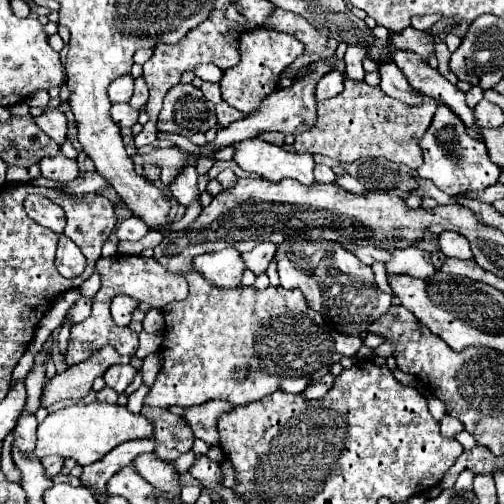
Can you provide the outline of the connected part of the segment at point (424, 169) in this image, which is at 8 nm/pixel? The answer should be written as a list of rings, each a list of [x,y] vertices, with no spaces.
[[[438,103],[434,119],[424,137],[420,139],[420,147],[424,151],[424,163],[418,169],[418,175],[430,179],[438,189],[448,195],[482,191],[490,185],[496,185],[500,179],[500,167],[488,159],[486,145],[478,139],[468,137],[464,123],[442,103]]]

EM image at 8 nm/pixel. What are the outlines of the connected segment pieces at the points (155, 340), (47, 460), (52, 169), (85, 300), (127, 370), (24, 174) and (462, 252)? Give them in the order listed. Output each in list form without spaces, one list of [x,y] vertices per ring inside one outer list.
[[[142,331],[142,333],[140,333],[140,347],[138,347],[138,351],[136,351],[136,357],[144,359],[146,355],[154,353],[154,351],[160,347],[160,343],[162,343],[162,337],[160,337],[160,335],[152,335],[152,333]]]
[[[44,457],[42,459],[42,465],[44,465],[44,469],[46,469],[46,475],[48,477],[54,477],[54,475],[58,475],[60,471],[62,471],[62,457]]]
[[[62,153],[54,155],[54,157],[44,157],[40,161],[40,169],[42,175],[54,181],[72,181],[78,177],[78,165],[74,159],[64,157]]]
[[[80,297],[74,307],[68,311],[72,323],[82,323],[88,315],[90,315],[90,309],[92,309],[92,299],[90,297]]]
[[[112,365],[104,373],[106,385],[112,387],[116,393],[122,393],[132,383],[134,377],[136,377],[136,369],[132,369],[132,365]]]
[[[11,166],[6,174],[6,181],[10,184],[28,183],[30,175],[26,168]]]
[[[444,231],[440,233],[440,251],[446,257],[456,257],[456,259],[472,259],[472,251],[468,241],[464,241],[464,237],[460,237],[454,231]]]

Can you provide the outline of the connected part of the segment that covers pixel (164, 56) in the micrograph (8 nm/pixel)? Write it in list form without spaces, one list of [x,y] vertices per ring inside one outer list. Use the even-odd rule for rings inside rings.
[[[214,9],[204,23],[200,23],[196,29],[192,29],[192,33],[182,37],[176,45],[156,45],[152,59],[144,63],[144,79],[150,89],[150,99],[144,109],[150,113],[150,119],[144,125],[144,129],[134,137],[136,145],[150,145],[152,141],[156,141],[156,131],[158,131],[156,119],[162,109],[162,99],[168,93],[168,89],[172,89],[174,85],[180,83],[180,75],[184,71],[192,71],[194,65],[198,65],[198,63],[214,63],[224,71],[238,65],[240,53],[238,53],[238,43],[234,41],[234,35],[230,33],[232,27],[236,27],[236,23],[224,19],[224,13]]]

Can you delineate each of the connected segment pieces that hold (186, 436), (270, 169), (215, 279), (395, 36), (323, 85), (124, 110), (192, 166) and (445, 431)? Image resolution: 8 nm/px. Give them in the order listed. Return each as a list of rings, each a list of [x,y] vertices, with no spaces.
[[[146,405],[142,407],[142,415],[150,417],[150,421],[154,425],[154,435],[156,435],[156,451],[154,453],[158,459],[172,463],[182,453],[192,449],[194,435],[182,417],[172,415],[168,409],[146,407]]]
[[[248,139],[234,145],[234,161],[240,169],[254,173],[266,181],[282,181],[296,179],[302,185],[314,185],[314,159],[308,153],[292,153],[278,145],[266,143],[262,139]]]
[[[228,247],[194,257],[194,269],[200,271],[200,275],[204,275],[204,279],[212,285],[218,285],[220,289],[230,289],[240,285],[244,263],[240,259],[240,253]]]
[[[406,27],[404,31],[390,33],[386,41],[386,55],[378,59],[378,63],[392,63],[392,55],[396,51],[412,51],[418,53],[426,63],[434,55],[434,35],[428,31],[418,31],[414,27]]]
[[[326,73],[318,83],[316,83],[316,103],[326,101],[334,95],[338,95],[344,87],[344,75],[342,73]]]
[[[128,103],[124,107],[122,105],[112,105],[112,119],[116,121],[116,125],[120,129],[122,127],[132,127],[138,121],[138,111],[130,109]]]
[[[190,161],[188,167],[172,181],[170,185],[172,197],[184,205],[190,207],[194,201],[198,201],[200,191],[198,191],[198,173],[196,173],[196,161]]]
[[[446,415],[446,417],[440,421],[440,433],[442,433],[444,437],[456,437],[460,431],[464,431],[464,425],[460,425],[460,421],[456,421],[456,417]]]

